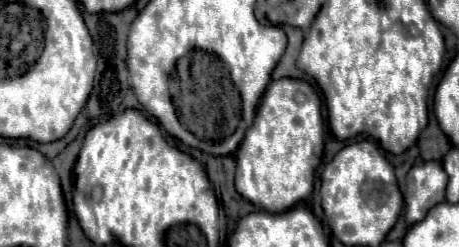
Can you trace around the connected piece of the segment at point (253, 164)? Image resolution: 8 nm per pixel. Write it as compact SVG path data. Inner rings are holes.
M279 78L269 84L257 116L235 154L237 192L265 208L267 212L283 212L305 200L313 190L315 168L323 156L323 118L321 100L311 84L295 78ZM295 94L305 94L305 102L297 104Z

